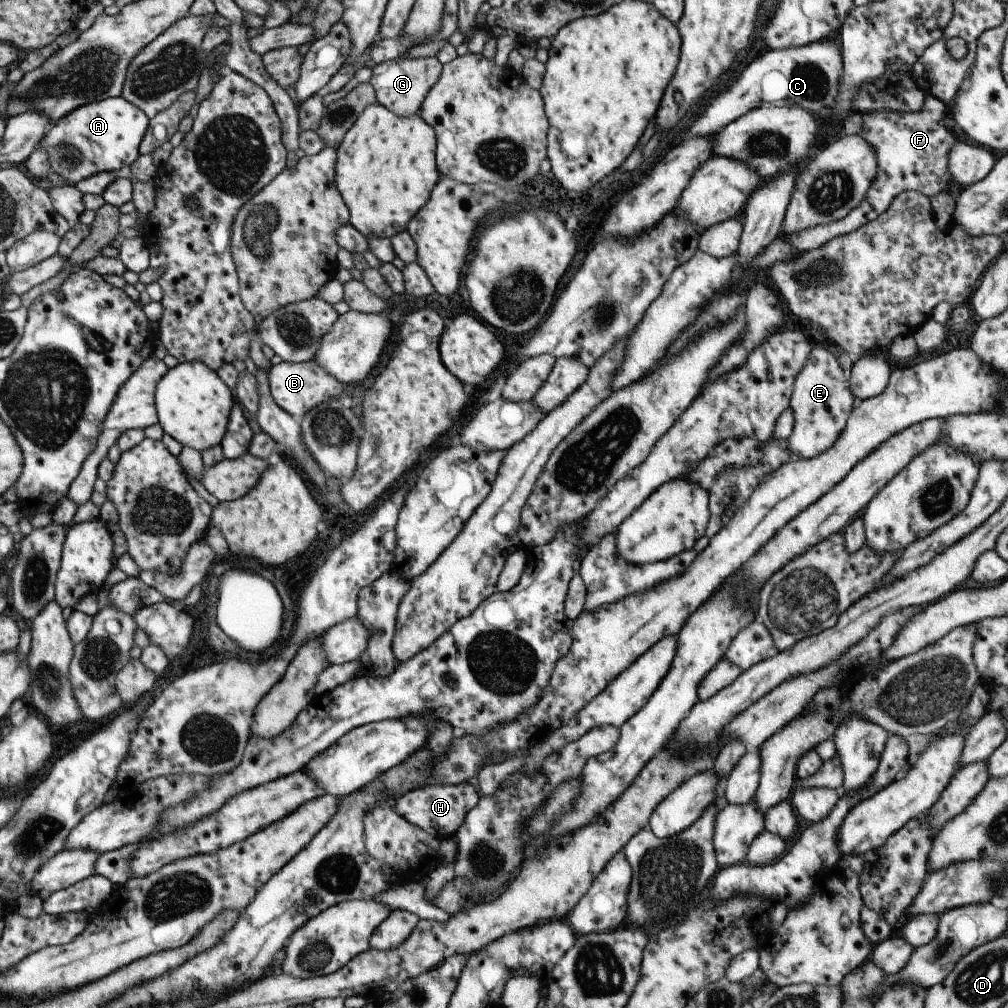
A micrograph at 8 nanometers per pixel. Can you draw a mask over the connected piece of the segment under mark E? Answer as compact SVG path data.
M814 344L804 367L795 377L789 399L793 424L786 441L793 458L816 457L835 442L856 405L848 380L833 354L820 344Z

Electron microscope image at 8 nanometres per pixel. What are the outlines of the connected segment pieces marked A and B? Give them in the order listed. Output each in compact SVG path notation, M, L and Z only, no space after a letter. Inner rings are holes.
M109 97L87 103L68 112L53 122L38 148L47 155L51 170L71 185L100 172L119 170L133 163L138 154L138 144L147 130L148 118L134 104L123 97Z
M308 360L302 363L292 363L289 361L281 361L276 365L271 365L270 369L266 372L268 380L268 387L275 401L275 404L284 410L292 417L299 419L302 417L311 407L317 406L317 404L329 401L331 399L339 399L345 396L345 386L348 384L342 383L339 379L328 375L328 372L322 370L321 367L316 365L315 361Z

